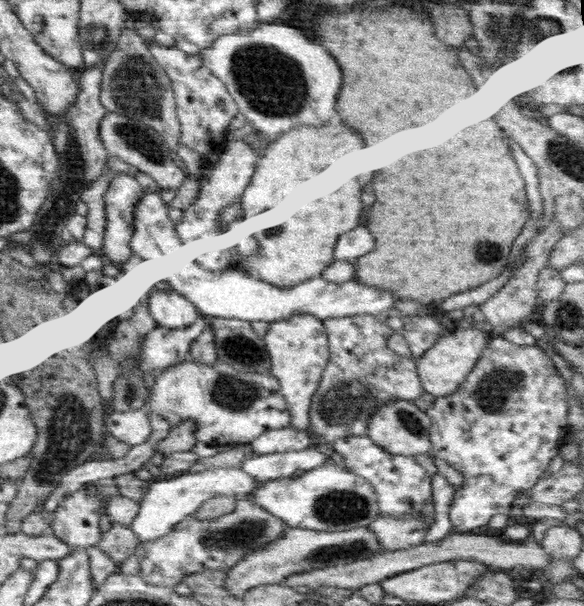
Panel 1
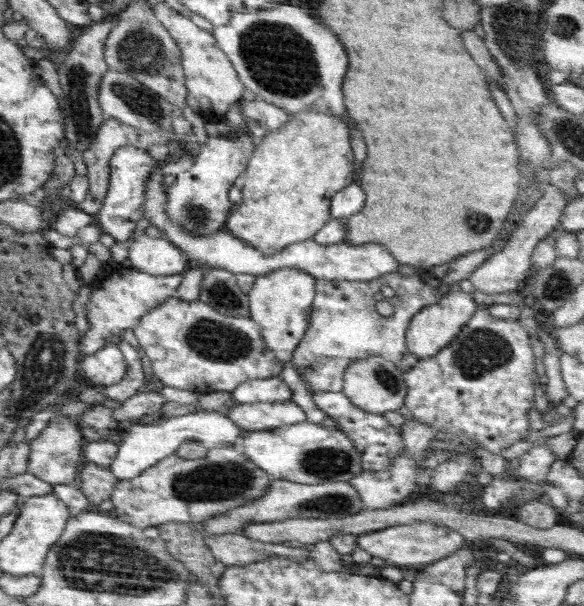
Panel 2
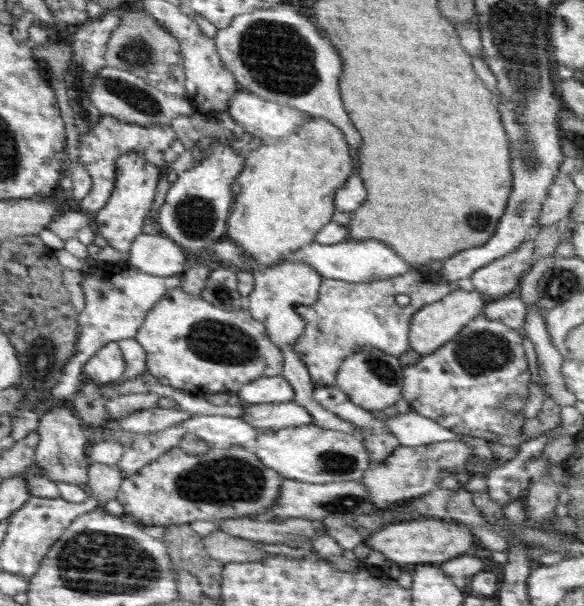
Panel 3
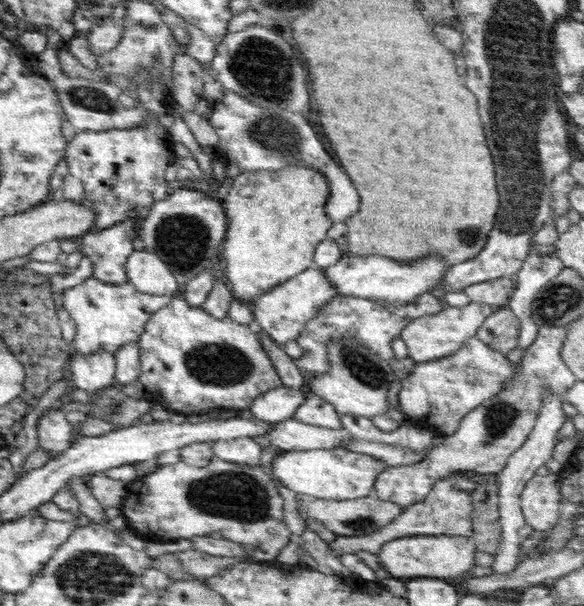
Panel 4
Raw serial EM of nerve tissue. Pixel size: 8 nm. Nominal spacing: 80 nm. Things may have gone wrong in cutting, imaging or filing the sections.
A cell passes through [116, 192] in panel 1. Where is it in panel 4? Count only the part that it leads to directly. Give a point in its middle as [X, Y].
[108, 249]

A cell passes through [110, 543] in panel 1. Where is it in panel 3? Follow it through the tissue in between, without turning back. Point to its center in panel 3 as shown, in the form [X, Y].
[103, 482]

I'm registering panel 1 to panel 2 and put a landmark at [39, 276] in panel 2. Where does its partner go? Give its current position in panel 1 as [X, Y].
[40, 309]

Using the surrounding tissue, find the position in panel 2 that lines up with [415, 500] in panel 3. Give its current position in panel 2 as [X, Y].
[415, 500]

